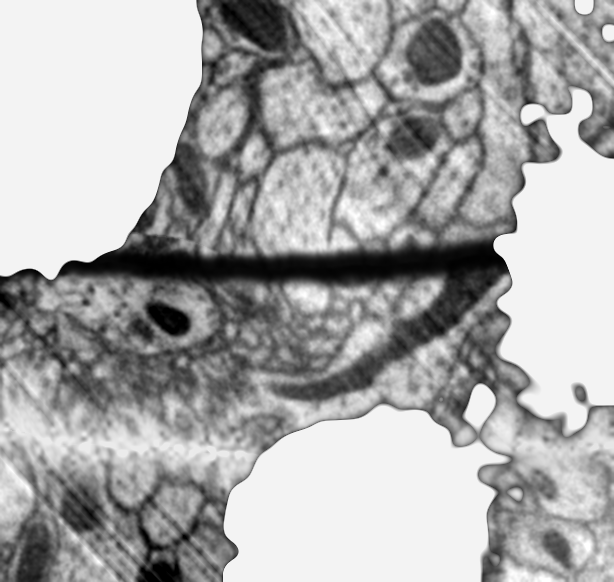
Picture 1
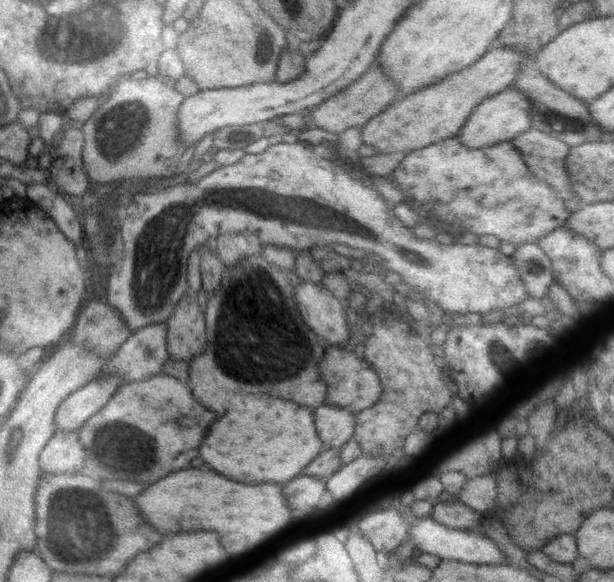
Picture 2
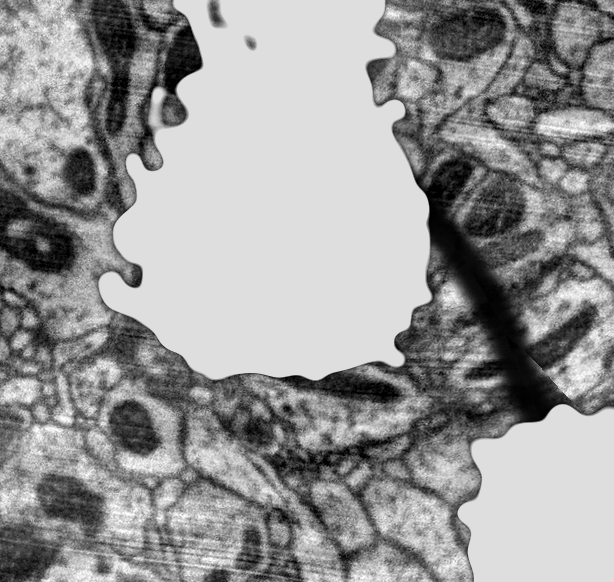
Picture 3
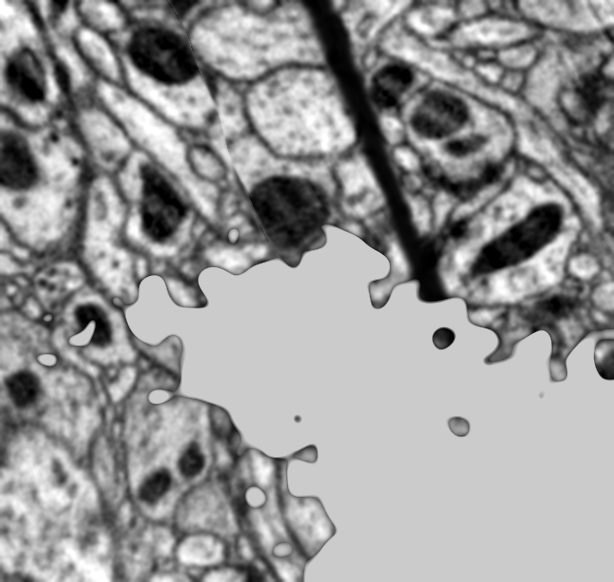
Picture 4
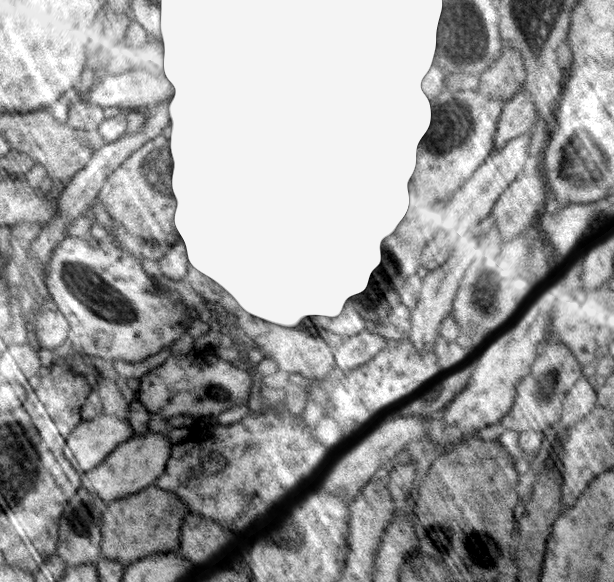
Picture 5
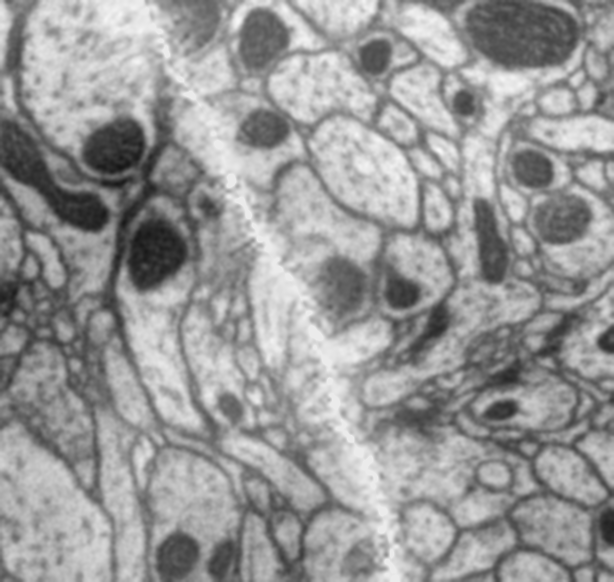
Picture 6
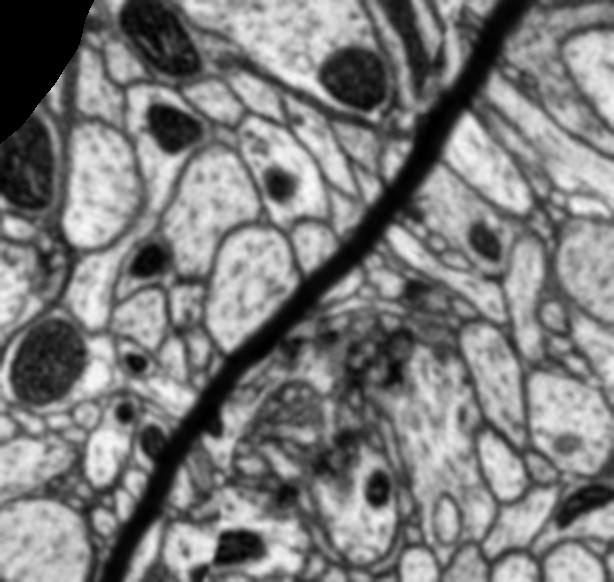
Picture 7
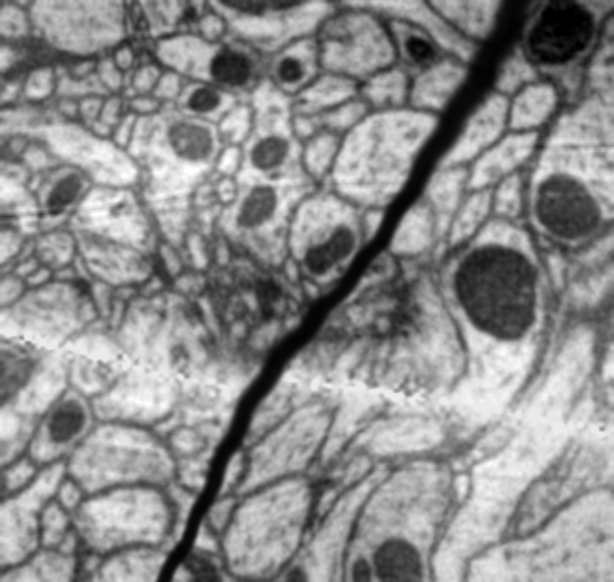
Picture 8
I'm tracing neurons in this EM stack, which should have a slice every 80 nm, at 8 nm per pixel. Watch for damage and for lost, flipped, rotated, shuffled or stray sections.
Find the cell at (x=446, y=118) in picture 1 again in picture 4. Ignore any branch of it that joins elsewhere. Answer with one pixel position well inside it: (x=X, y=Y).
(x=97, y=12)

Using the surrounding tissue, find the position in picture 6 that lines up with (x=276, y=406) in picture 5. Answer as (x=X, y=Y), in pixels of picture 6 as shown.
(x=425, y=430)

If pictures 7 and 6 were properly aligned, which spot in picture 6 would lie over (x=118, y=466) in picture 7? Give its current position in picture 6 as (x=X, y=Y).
(x=584, y=149)

